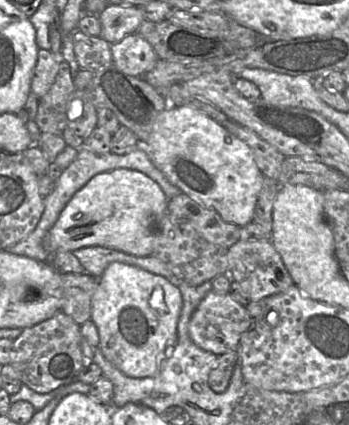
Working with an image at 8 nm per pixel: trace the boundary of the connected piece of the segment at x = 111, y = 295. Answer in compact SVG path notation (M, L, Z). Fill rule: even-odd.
M126 263L109 264L98 277L92 297L91 320L98 329L102 353L127 376L156 375L165 350L177 343L182 306L181 291L165 277Z

